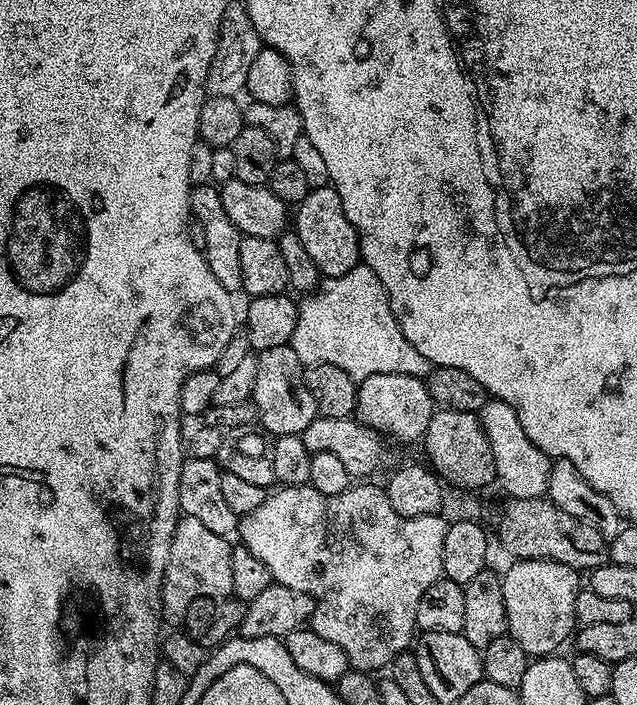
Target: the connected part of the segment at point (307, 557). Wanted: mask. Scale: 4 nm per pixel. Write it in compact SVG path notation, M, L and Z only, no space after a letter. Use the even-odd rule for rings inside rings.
M372 482L353 483L352 487L342 490L342 494L337 496L318 494L318 490L314 490L311 486L303 488L280 486L271 494L265 495L262 506L258 506L258 510L250 510L250 514L239 517L238 540L265 563L267 568L270 569L270 574L275 583L286 586L290 590L310 594L312 599L316 601L310 627L318 634L322 634L322 638L342 646L342 650L346 650L346 658L353 669L372 674L375 673L375 668L387 669L393 658L398 654L409 651L410 645L417 635L416 615L418 614L418 606L422 602L422 594L426 594L426 590L430 590L430 586L434 586L434 582L441 579L443 573L443 539L446 538L449 525L449 521L444 519L443 515L423 516L422 518L400 516L394 510L394 506L390 506L387 491L383 487L375 488Z

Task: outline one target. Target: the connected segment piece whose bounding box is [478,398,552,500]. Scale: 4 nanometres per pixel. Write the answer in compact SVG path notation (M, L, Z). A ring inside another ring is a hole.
M490 398L478 415L480 428L486 434L492 451L499 487L504 487L513 500L543 497L548 491L552 460L538 446L534 446L530 438L526 438L526 430L522 430L522 422L518 422L516 411L506 402Z

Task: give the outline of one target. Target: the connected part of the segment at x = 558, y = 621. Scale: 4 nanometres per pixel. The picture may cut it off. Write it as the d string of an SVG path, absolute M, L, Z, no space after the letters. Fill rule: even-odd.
M516 560L508 569L502 572L502 598L506 602L506 618L508 619L507 635L514 638L514 642L518 642L518 646L522 646L522 650L526 650L529 658L539 658L542 656L550 656L561 651L560 647L564 643L569 643L570 637L577 631L576 611L574 610L574 602L578 598L578 594L582 590L582 576L579 571L570 566L566 566L562 562L554 562L553 560Z

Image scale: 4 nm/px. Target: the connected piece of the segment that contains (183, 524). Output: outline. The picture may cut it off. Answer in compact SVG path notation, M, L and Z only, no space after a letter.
M181 515L170 542L170 558L166 562L160 606L165 621L179 625L186 610L198 598L228 598L234 586L234 566L230 566L233 545L209 528L202 526L198 518Z

